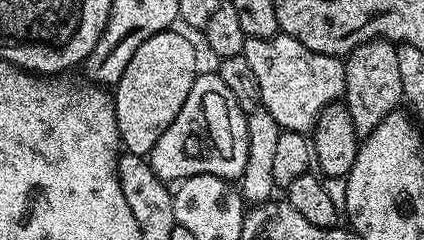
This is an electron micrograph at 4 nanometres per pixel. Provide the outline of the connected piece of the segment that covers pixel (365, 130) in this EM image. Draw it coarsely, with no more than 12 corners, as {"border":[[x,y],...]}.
{"border":[[368,40],[343,60],[358,137],[398,111],[397,48]]}

